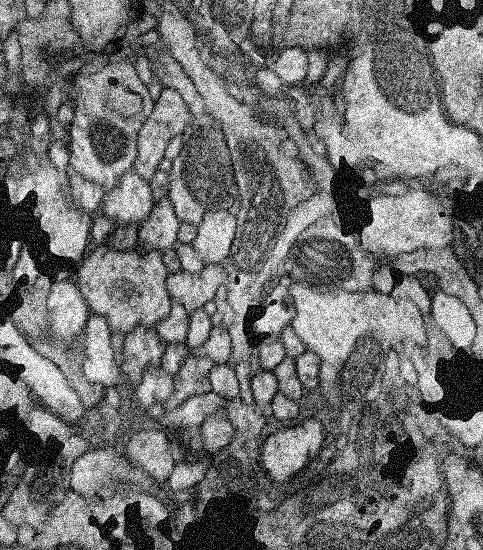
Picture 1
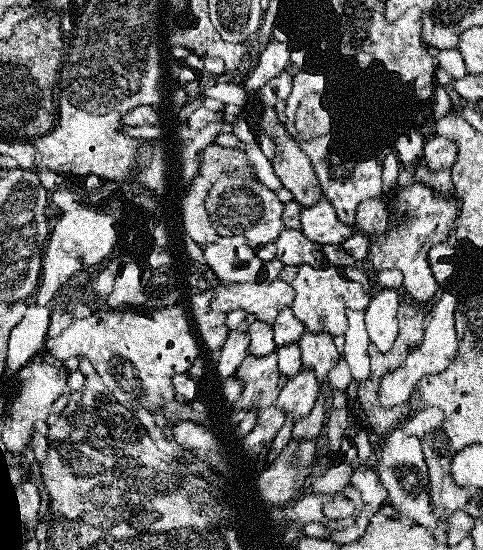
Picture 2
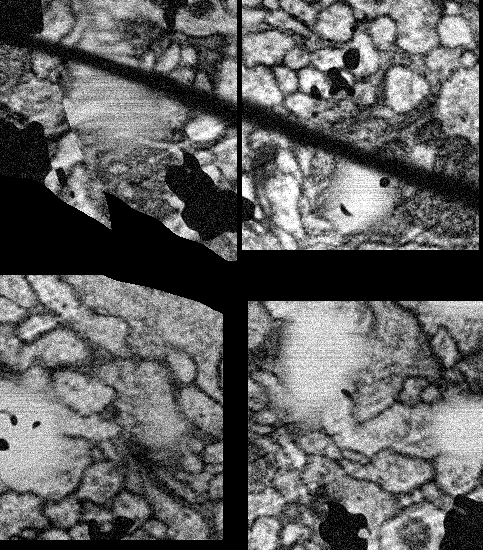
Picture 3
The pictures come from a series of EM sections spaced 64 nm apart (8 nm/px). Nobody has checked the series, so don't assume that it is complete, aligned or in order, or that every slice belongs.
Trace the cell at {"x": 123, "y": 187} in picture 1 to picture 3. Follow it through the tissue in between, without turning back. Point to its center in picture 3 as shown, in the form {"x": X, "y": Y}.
{"x": 457, "y": 475}

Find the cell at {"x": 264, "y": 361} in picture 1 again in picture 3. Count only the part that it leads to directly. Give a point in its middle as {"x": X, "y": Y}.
{"x": 298, "y": 58}

